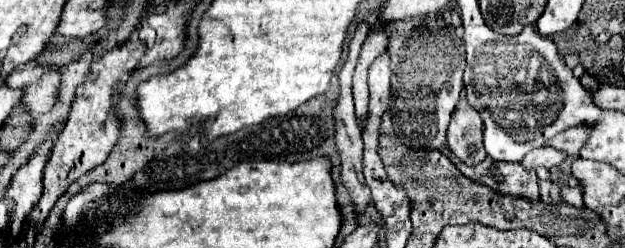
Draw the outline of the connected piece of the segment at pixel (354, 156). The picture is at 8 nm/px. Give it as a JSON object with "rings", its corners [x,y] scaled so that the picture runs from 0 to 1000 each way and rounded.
{"rings":[[[579,97],[573,105],[563,169],[560,169],[560,210],[557,210],[557,250],[550,258],[550,274],[544,282],[544,403],[541,403],[541,427],[534,444],[534,476],[538,476],[538,597],[541,597],[541,621],[547,637],[547,742],[560,766],[563,782],[563,806],[570,823],[570,847],[573,863],[586,839],[586,823],[592,815],[592,774],[589,774],[589,742],[582,726],[582,694],[579,694],[579,629],[582,629],[582,573],[579,573],[579,516],[573,508],[573,484],[566,468],[566,411],[563,411],[563,298],[566,298],[566,258],[570,258],[570,234],[573,234],[573,210],[576,210],[576,185],[582,169],[582,153],[589,145],[589,97]]]}

